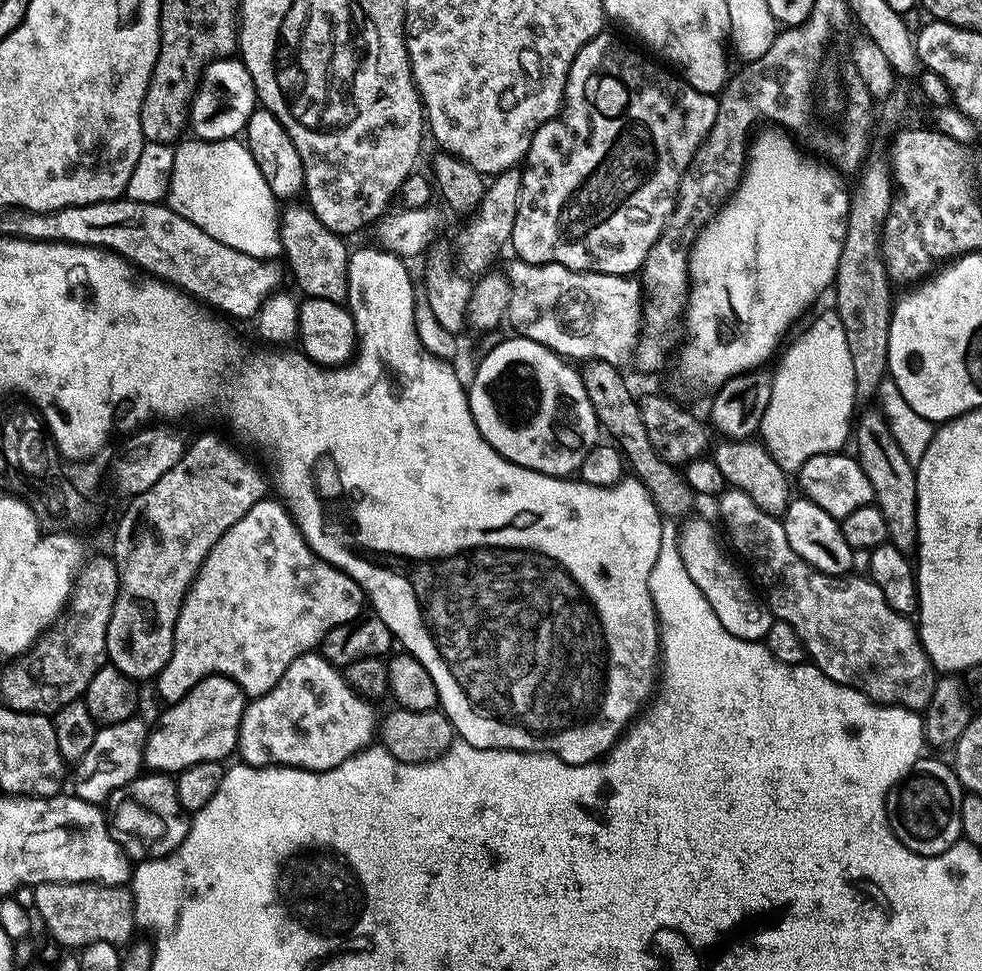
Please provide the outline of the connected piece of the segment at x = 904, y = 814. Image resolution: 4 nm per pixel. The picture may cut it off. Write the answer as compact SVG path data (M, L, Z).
M921 759L915 772L902 780L898 787L888 793L885 804L888 821L895 836L908 849L923 856L937 856L957 843L961 830L961 798L964 789L956 773L944 761Z

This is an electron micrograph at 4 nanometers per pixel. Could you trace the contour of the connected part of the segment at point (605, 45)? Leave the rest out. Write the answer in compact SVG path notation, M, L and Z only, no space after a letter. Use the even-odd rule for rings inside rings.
M606 30L601 32L578 50L568 71L568 81L559 113L553 120L546 121L532 136L528 154L522 161L522 190L518 198L518 214L514 218L510 248L513 248L516 251L513 253L527 264L561 264L575 272L601 272L615 276L632 276L639 273L650 246L658 238L669 213L676 205L676 191L682 187L680 178L718 114L720 102L715 95L699 93L679 75L659 70L656 65L644 60L638 53L628 49L622 41L609 34Z

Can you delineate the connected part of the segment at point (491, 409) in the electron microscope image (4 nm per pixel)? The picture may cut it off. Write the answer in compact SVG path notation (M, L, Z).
M513 335L511 339L501 339L499 346L490 350L490 354L486 354L486 358L475 365L473 372L476 373L472 376L472 384L470 380L466 388L472 419L482 438L486 438L490 446L494 446L498 456L526 470L547 476L571 477L579 473L582 458L586 458L588 451L602 436L602 429L580 380L580 372L565 357L556 355L538 342L518 335Z

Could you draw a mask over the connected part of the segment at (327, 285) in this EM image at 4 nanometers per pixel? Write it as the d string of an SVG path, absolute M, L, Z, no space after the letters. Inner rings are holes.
M310 207L288 208L280 212L280 241L291 279L292 276L296 279L305 297L326 298L335 304L344 304L349 299L350 248L318 220Z

